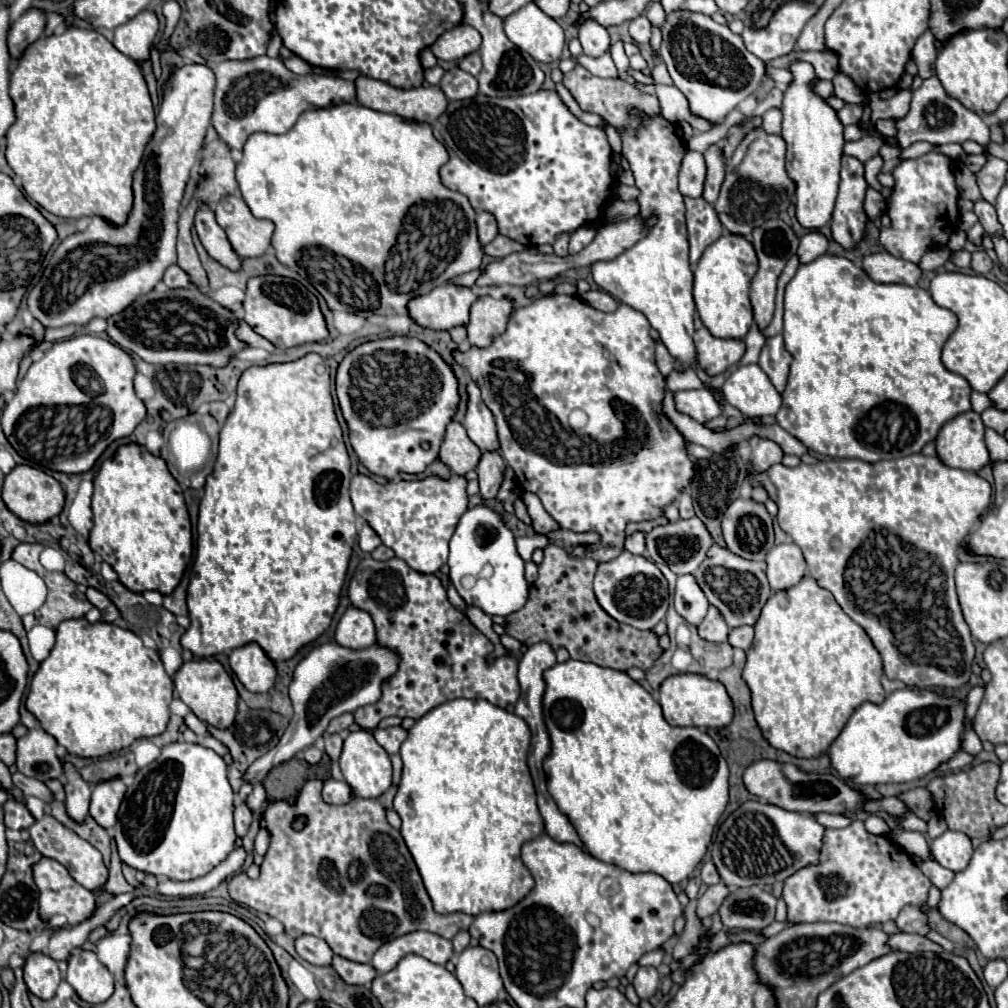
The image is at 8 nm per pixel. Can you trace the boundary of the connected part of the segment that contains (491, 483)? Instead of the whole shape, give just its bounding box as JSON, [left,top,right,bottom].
[476,450,506,500]

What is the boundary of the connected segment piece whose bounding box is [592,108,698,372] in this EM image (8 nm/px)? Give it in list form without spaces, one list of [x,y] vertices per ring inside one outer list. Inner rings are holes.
[[[632,108],[632,116],[640,118],[638,128],[618,130],[622,138],[622,156],[628,160],[634,174],[636,186],[640,190],[636,202],[640,206],[640,216],[656,216],[656,224],[648,228],[648,234],[636,242],[632,248],[624,250],[620,256],[608,262],[592,264],[594,282],[606,290],[616,300],[642,312],[650,326],[658,330],[660,340],[668,348],[670,356],[676,360],[678,370],[696,370],[698,358],[692,342],[694,334],[694,298],[692,298],[692,270],[688,264],[688,236],[684,202],[678,192],[678,170],[686,154],[684,140],[676,134],[678,126],[668,122],[662,114],[648,116]]]

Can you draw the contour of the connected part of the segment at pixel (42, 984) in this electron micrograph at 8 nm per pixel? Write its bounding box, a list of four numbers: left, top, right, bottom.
[24,952,62,1000]

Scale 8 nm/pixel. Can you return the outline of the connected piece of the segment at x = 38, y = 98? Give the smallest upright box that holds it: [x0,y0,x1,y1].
[6,26,156,224]

